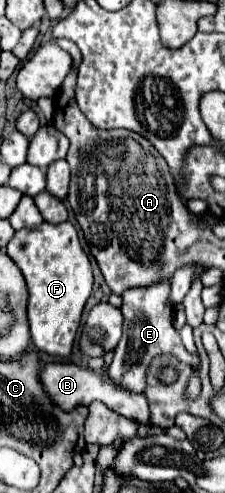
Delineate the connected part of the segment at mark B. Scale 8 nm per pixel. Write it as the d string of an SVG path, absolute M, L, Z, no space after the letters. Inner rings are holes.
M48 363L44 365L42 373L40 373L40 383L46 391L46 397L56 405L60 407L62 411L72 411L76 409L78 405L90 405L92 401L102 401L106 403L108 409L124 415L126 419L132 419L132 421L138 421L140 425L148 425L152 427L150 423L150 409L148 409L148 401L144 395L134 395L118 385L114 385L106 373L98 375L94 371L90 371L88 367L80 367L80 365L74 365L74 363Z

